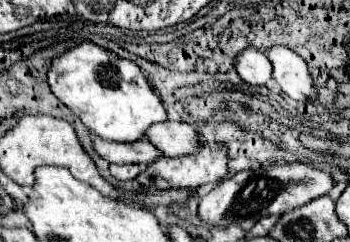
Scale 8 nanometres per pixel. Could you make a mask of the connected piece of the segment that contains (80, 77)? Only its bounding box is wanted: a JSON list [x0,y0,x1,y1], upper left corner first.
[48,43,166,141]

